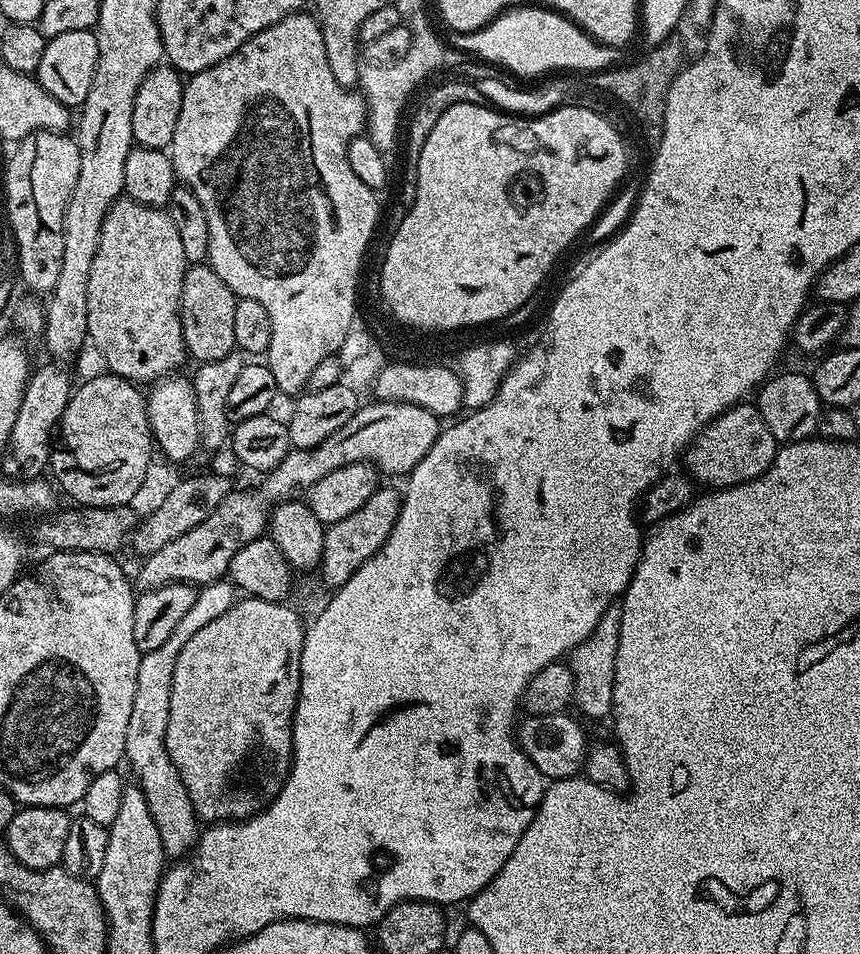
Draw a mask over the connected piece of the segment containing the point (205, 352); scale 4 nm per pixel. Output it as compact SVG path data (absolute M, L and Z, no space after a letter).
M207 263L191 265L185 271L182 282L182 298L180 299L180 321L184 346L189 357L205 364L218 358L226 358L236 348L234 338L234 306L237 297L218 278L218 274Z

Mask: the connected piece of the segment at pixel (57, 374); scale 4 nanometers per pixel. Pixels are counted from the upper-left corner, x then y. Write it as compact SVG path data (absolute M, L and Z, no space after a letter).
M44 364L28 377L28 385L22 394L22 406L14 418L14 430L8 439L8 450L3 453L3 475L13 478L36 478L49 467L50 449L54 433L74 391L74 383L64 368L56 364Z

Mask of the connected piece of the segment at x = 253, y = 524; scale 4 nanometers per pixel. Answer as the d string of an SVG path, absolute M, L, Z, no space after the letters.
M376 400L371 403L365 408L364 405L357 407L350 422L346 422L346 426L342 426L334 434L330 434L330 438L326 438L326 442L313 448L293 448L286 454L286 458L282 458L282 462L278 462L278 466L273 472L267 473L261 479L264 481L253 492L239 492L239 490L229 492L228 497L218 506L218 510L214 510L214 514L210 514L210 518L206 518L206 522L198 522L198 526L194 526L194 530L186 530L186 534L166 542L166 546L162 546L162 550L154 550L150 555L143 557L141 564L144 565L140 568L140 577L135 577L135 587L147 590L161 588L167 584L203 586L212 584L215 580L225 579L228 576L228 567L234 554L238 554L238 550L242 550L242 546L246 546L246 542L254 542L265 535L270 524L272 510L277 504L307 493L309 488L313 488L322 478L326 478L326 474L330 474L342 466L371 464L377 473L384 475L385 472L388 476L407 477L408 473L414 470L414 466L418 466L418 462L422 462L422 458L426 458L430 446L434 446L434 442L440 437L441 417L434 415L430 410L422 410L422 406L414 406L406 402Z

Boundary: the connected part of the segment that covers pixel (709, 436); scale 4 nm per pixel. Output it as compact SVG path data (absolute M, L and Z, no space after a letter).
M741 402L727 408L721 416L715 416L682 453L682 464L693 481L701 480L712 490L732 488L758 478L772 465L778 445L770 426L752 402Z

